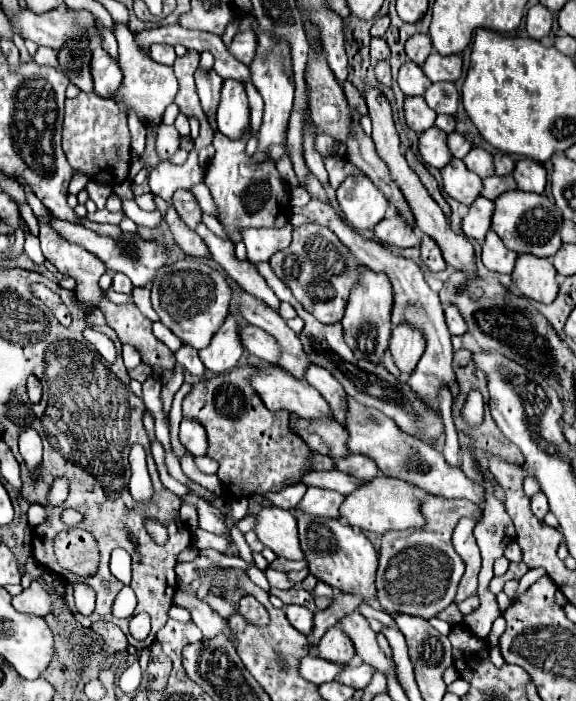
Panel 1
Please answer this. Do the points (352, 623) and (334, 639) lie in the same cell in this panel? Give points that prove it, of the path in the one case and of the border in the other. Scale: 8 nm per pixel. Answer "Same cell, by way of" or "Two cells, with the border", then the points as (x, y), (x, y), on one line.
Two cells, with the border (339, 626), (353, 641), (357, 658)

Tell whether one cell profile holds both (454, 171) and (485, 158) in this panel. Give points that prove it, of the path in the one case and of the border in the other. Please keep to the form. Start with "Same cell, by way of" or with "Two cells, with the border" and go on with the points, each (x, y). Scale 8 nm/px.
Two cells, with the border (463, 159), (463, 162), (465, 162), (467, 168), (475, 172), (477, 176), (480, 176), (483, 179)

